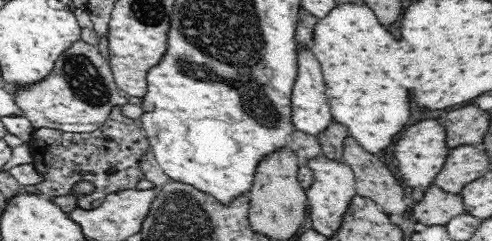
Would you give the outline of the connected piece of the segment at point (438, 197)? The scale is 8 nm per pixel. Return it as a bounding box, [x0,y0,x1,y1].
[412,187,464,225]

